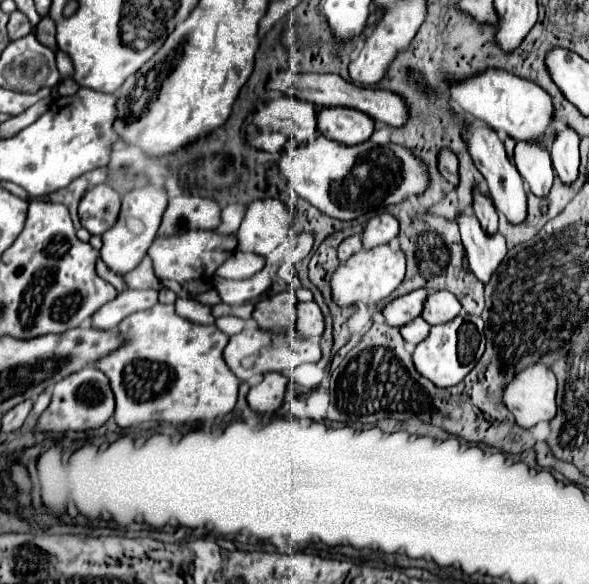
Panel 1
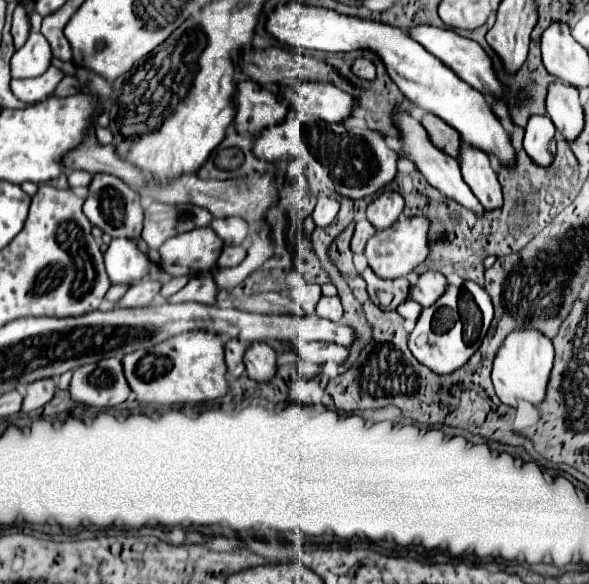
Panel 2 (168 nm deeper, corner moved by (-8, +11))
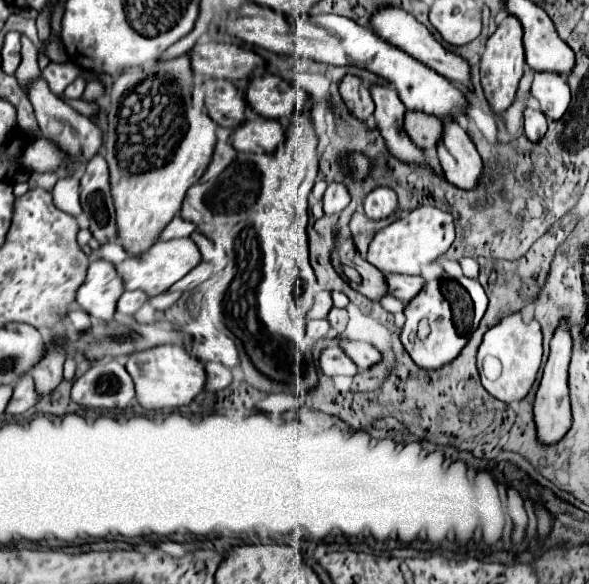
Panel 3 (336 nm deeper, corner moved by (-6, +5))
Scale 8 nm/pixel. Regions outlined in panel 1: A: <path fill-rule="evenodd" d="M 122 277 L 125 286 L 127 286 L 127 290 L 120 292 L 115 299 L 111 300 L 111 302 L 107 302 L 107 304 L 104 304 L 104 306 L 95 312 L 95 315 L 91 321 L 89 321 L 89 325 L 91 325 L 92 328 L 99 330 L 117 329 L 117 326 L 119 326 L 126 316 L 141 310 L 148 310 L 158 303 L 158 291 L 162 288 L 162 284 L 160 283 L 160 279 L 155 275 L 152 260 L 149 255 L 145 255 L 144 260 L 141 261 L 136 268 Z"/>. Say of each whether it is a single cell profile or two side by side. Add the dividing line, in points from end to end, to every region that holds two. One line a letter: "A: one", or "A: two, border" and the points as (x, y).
A: two, border (127, 289), (153, 288), (157, 291)

